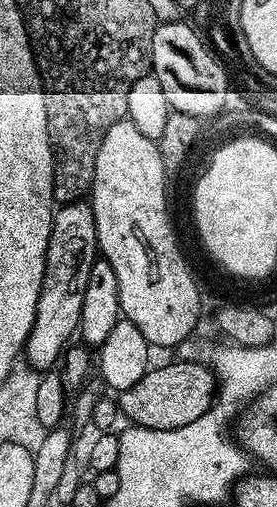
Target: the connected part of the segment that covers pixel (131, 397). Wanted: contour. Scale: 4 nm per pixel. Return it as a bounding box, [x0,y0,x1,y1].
[116,359,217,430]

